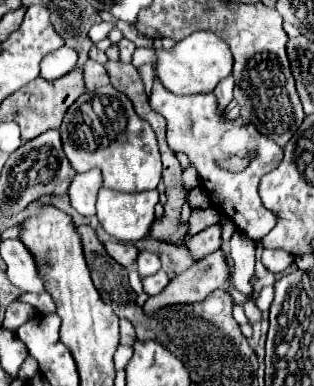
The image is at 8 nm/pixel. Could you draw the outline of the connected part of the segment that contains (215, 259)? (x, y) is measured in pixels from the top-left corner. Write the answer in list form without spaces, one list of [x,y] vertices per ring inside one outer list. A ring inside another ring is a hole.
[[[218,248],[210,256],[194,262],[192,268],[172,278],[166,288],[157,295],[150,296],[145,302],[146,314],[154,314],[158,308],[182,302],[200,302],[210,292],[224,288],[230,278],[230,254]]]

